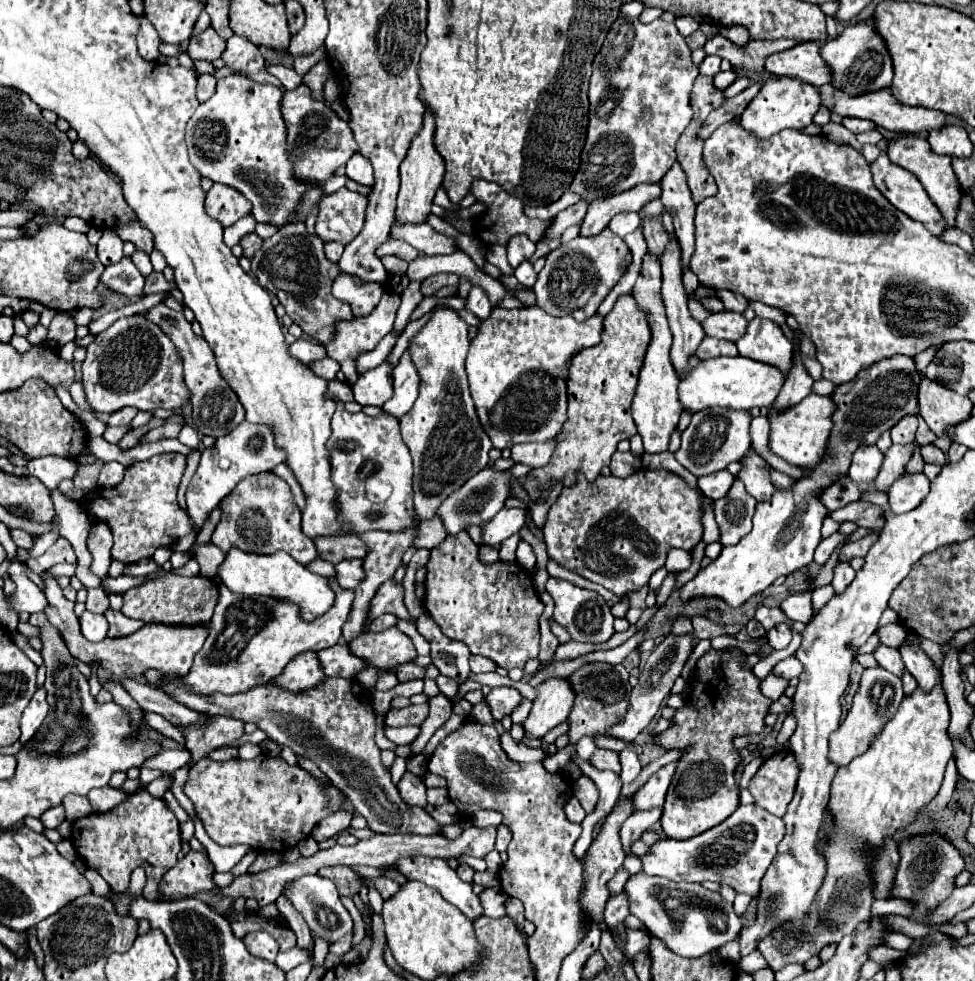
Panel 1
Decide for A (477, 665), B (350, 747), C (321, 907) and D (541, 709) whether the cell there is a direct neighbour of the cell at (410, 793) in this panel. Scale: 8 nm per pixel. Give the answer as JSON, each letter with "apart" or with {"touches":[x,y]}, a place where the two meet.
{"A":"apart","B":{"touches":[408,803]},"C":"apart","D":"apart"}

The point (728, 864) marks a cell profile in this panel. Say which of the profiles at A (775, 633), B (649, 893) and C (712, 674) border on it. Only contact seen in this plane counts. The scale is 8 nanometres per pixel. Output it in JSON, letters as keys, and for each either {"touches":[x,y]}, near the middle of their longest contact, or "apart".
{"A":"apart","B":{"touches":[669,879]},"C":{"touches":[706,829]}}

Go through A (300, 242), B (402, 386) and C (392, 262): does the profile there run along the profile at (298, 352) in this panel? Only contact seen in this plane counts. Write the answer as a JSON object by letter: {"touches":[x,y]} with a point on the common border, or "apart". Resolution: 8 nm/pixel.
{"A":{"touches":[314,340]},"B":"apart","C":"apart"}

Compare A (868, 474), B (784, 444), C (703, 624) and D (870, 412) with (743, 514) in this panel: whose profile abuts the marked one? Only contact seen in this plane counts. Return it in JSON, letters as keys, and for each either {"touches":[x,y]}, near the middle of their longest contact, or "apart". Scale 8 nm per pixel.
{"A":"apart","B":"apart","C":"apart","D":{"touches":[748,531]}}

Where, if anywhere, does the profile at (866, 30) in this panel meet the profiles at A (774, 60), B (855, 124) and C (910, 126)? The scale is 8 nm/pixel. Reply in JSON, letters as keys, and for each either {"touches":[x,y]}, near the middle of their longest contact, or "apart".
{"A":{"touches":[825,63]},"B":"apart","C":{"touches":[861,94]}}

